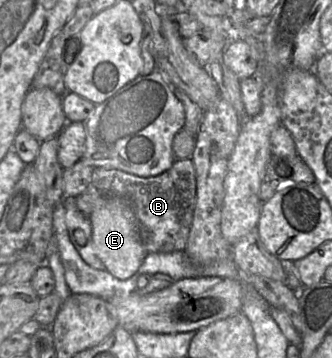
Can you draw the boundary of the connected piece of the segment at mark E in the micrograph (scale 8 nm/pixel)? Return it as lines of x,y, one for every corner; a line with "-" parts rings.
123,198
99,200
88,218
92,227
94,251
106,270
120,280
133,276
148,252
141,242
135,213
130,203

